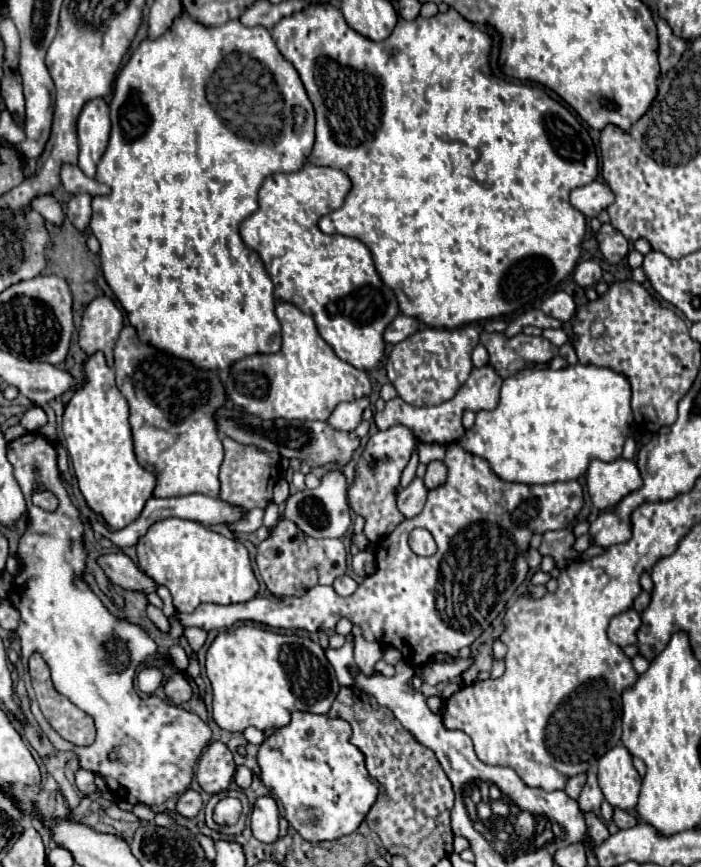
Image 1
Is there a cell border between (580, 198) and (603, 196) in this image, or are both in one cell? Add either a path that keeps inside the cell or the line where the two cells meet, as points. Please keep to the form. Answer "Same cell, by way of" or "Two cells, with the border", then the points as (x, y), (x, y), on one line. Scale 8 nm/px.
Same cell, by way of (588, 201)

